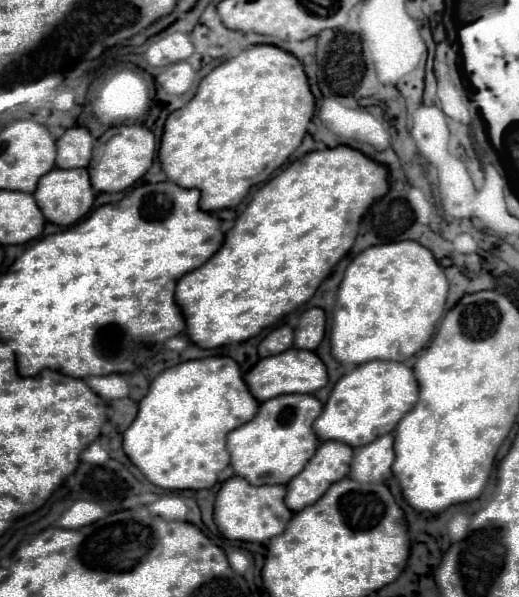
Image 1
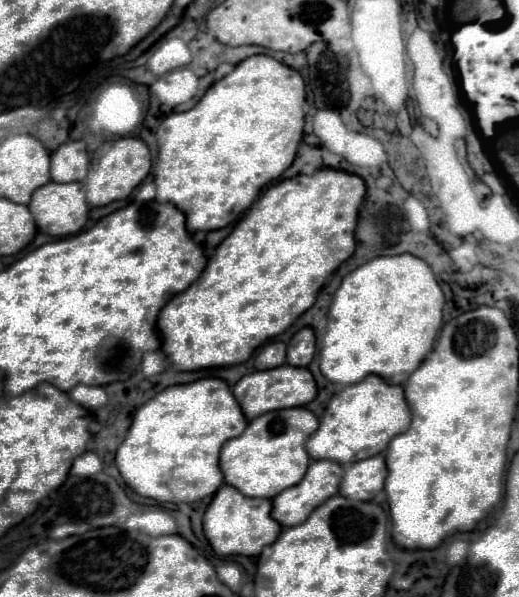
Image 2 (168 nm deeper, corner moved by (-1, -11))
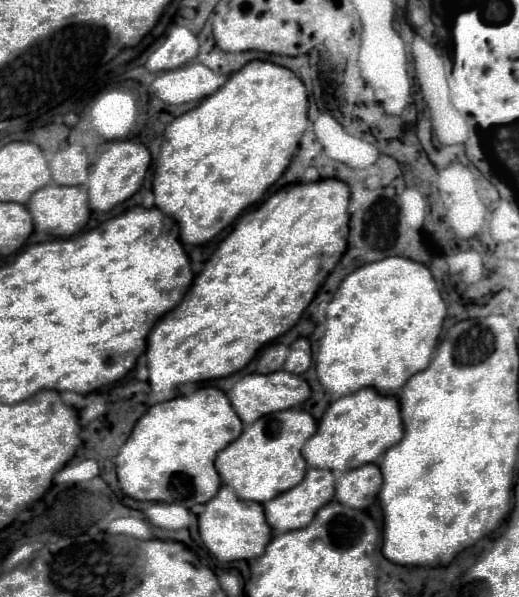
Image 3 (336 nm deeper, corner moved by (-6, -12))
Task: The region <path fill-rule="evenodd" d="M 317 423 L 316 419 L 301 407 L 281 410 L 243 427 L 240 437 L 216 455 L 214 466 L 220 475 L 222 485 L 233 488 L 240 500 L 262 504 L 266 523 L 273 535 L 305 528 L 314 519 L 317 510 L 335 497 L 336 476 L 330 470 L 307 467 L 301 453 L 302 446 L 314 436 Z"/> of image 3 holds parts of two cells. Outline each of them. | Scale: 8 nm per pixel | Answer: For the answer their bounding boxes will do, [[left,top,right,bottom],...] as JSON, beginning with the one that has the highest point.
[[214,407,317,504],[263,467,335,535]]

